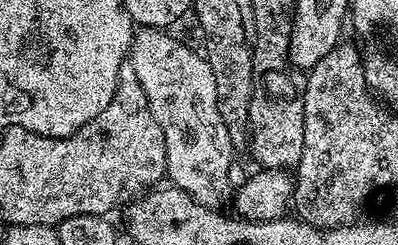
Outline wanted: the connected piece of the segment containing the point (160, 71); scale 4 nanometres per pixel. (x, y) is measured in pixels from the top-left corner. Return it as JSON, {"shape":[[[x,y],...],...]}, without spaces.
{"shape":[[[155,27],[137,30],[130,61],[166,141],[166,175],[171,186],[187,193],[198,205],[220,209],[225,206],[224,191],[229,190],[228,170],[234,162],[234,148],[218,111],[214,75],[199,50],[168,34],[172,33]]]}

